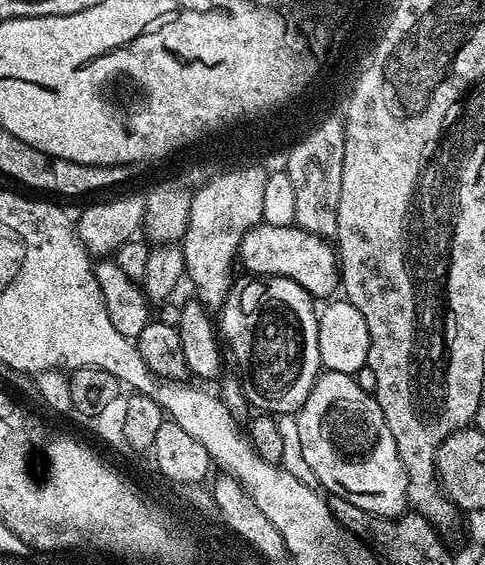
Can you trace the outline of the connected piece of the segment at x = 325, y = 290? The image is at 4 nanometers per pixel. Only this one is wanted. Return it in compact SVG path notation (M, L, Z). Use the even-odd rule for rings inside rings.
M261 222L260 226L250 228L240 242L238 263L239 266L244 266L248 270L247 274L252 277L281 275L298 281L302 289L306 289L309 295L317 300L322 299L320 301L335 296L341 286L340 265L333 244L327 238L311 235L309 231L303 231L295 225L279 227Z

